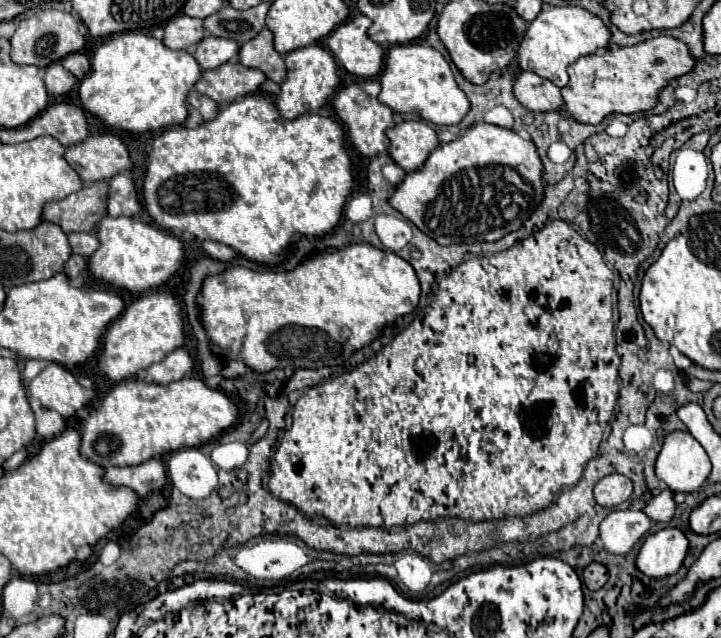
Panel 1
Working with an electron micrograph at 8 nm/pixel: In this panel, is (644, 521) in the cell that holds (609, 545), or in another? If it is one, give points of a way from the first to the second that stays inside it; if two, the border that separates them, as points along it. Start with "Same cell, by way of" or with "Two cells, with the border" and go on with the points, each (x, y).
Same cell, by way of (644, 526)

